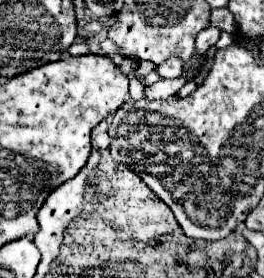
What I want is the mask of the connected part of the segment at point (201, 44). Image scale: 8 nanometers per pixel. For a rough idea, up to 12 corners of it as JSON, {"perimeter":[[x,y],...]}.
{"perimeter":[[215,27],[202,30],[195,39],[196,51],[203,54],[217,43],[221,30]]}

